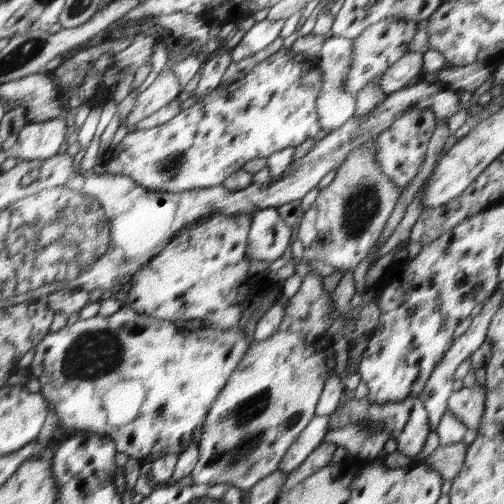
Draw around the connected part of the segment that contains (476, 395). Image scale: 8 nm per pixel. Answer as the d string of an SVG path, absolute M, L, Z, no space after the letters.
M476 383L474 387L452 391L447 408L464 426L478 430L480 419L484 415L485 400L484 386Z

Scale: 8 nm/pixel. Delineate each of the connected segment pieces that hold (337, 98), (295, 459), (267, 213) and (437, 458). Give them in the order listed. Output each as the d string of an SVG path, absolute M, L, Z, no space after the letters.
M331 36L319 53L318 63L319 69L323 72L321 81L321 88L318 92L316 100L316 113L318 113L318 123L320 123L321 130L330 132L338 127L341 127L346 121L354 117L356 112L355 96L342 90L342 81L344 81L344 74L350 67L350 57L352 57L353 40L346 38L338 38Z
M328 415L314 416L302 430L296 442L288 448L284 458L278 464L278 470L290 474L290 471L298 468L306 460L306 457L322 444L324 436L329 431L328 426L330 426Z
M277 207L256 211L250 232L250 244L246 259L268 260L280 258L290 241L291 229L284 224Z
M463 441L446 446L439 445L423 464L441 473L443 480L452 481L464 464L466 449L468 445Z

